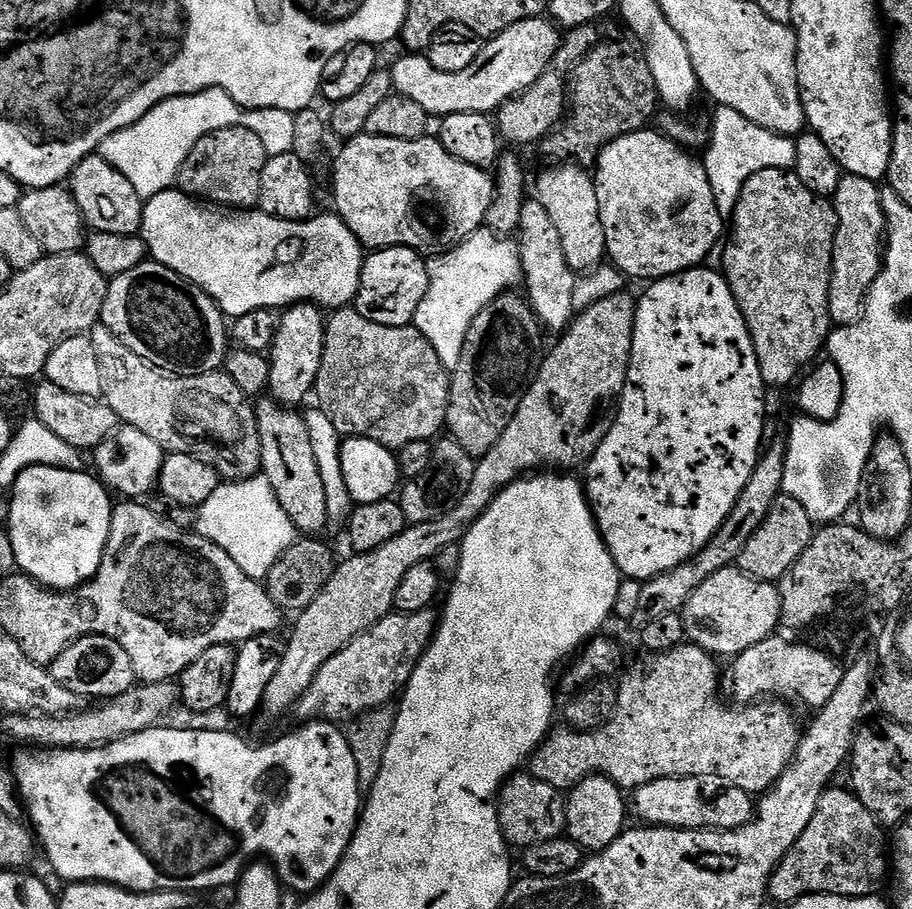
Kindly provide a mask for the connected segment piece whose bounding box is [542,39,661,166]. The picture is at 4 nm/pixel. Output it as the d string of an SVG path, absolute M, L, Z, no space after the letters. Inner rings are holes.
M631 39L612 40L597 44L596 49L572 69L568 82L567 99L570 101L570 114L565 115L553 132L549 132L542 141L544 152L556 162L575 162L581 166L595 165L600 151L619 136L638 132L649 127L656 116L656 108L661 107L660 95L654 86L654 74L646 62L643 51Z

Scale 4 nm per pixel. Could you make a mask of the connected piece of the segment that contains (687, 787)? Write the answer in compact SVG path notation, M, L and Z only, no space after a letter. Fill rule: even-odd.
M675 776L674 778L662 778L649 784L643 784L641 788L635 789L636 808L634 804L634 816L636 812L637 821L643 822L648 826L659 826L661 828L687 828L689 830L731 830L733 828L745 828L752 819L754 819L754 796L753 793L742 790L734 786L734 782L726 782L726 778L717 776Z

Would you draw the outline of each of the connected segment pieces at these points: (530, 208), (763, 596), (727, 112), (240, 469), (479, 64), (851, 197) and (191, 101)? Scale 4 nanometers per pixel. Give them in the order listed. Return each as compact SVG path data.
M535 198L525 199L522 206L522 222L518 233L518 243L520 261L524 267L522 280L525 285L528 283L526 299L532 311L536 313L537 320L545 329L553 328L556 334L563 333L574 319L574 290L578 276L566 262L566 254L562 254L562 238L558 238L558 229L554 227L554 221L551 220L546 206L542 206L539 200Z
M738 566L710 574L710 578L690 594L682 609L685 637L717 658L738 657L773 635L781 627L781 614L779 587L766 580L755 580Z
M718 106L715 109L714 114L714 122L712 124L712 132L710 128L710 137L708 140L708 147L710 148L706 152L706 158L703 157L702 163L704 165L704 169L707 172L707 181L710 182L711 190L714 192L716 203L719 204L725 211L732 211L736 207L736 197L739 195L739 192L742 190L742 186L745 185L745 182L749 180L749 178L753 177L754 174L760 173L764 169L791 169L796 163L796 143L795 141L788 136L778 135L776 132L768 131L765 127L758 126L757 123L750 122L748 118L742 117L738 111L734 110L733 107L722 107Z
M97 326L92 329L90 339L94 346L94 354L98 358L98 368L102 370L102 378L104 379L104 390L102 399L104 403L110 406L110 410L114 410L117 421L121 425L133 428L134 430L142 430L142 434L154 438L154 442L158 442L158 446L162 446L165 453L171 454L190 454L194 458L198 458L202 462L206 462L206 466L214 466L214 470L225 481L249 480L250 477L257 475L261 471L260 466L260 431L256 425L253 413L243 408L246 404L246 397L240 393L238 386L234 386L234 378L230 378L227 372L217 370L215 372L203 372L197 376L182 376L174 374L170 370L166 370L162 366L154 366L154 362L146 362L146 358L138 358L138 354L134 354L134 350L130 350L130 346L123 344L118 338L114 338L114 334L110 334L110 330L103 326Z
M535 16L514 22L514 26L491 37L466 70L439 72L427 55L404 54L396 65L391 65L392 87L399 95L418 102L418 106L422 106L422 110L426 110L432 118L467 112L492 114L507 100L513 100L520 92L525 92L534 86L534 82L538 82L560 49L561 39L561 29L551 19Z
M841 175L834 197L836 205L836 237L832 255L832 277L828 309L833 325L856 324L864 313L864 299L884 267L888 217L884 215L881 185L874 180Z
M207 88L189 96L175 96L158 106L154 106L138 122L129 128L110 134L98 149L98 154L142 198L149 198L171 189L177 183L182 162L198 146L206 134L214 134L214 130L227 128L249 128L262 138L262 146L266 146L269 156L286 154L294 146L294 115L286 110L270 110L269 108L241 108L226 90Z

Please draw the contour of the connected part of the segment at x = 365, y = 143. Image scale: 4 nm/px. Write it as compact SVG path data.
M426 135L420 140L399 140L398 138L382 138L381 136L356 136L343 145L344 148L336 156L336 165L332 168L332 196L336 199L334 212L344 220L346 226L357 236L364 250L379 250L381 248L415 248L421 254L436 254L441 250L451 250L469 236L484 228L486 210L490 210L490 202L496 193L495 179L485 169L470 166L470 162L462 162L454 158L440 144L439 139Z

